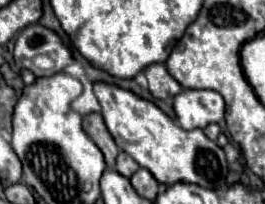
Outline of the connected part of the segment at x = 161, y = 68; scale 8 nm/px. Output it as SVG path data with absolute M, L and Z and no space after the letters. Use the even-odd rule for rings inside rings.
M149 64L145 68L145 76L149 80L149 90L155 98L165 100L165 98L171 98L183 90L181 84L167 72L165 64Z

